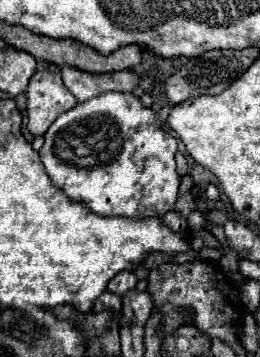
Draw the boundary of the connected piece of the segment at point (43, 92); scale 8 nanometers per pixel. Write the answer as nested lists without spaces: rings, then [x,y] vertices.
[[[37,70],[27,86],[27,118],[29,132],[33,136],[43,136],[53,120],[73,108],[77,100],[69,94],[59,74],[47,70]]]

